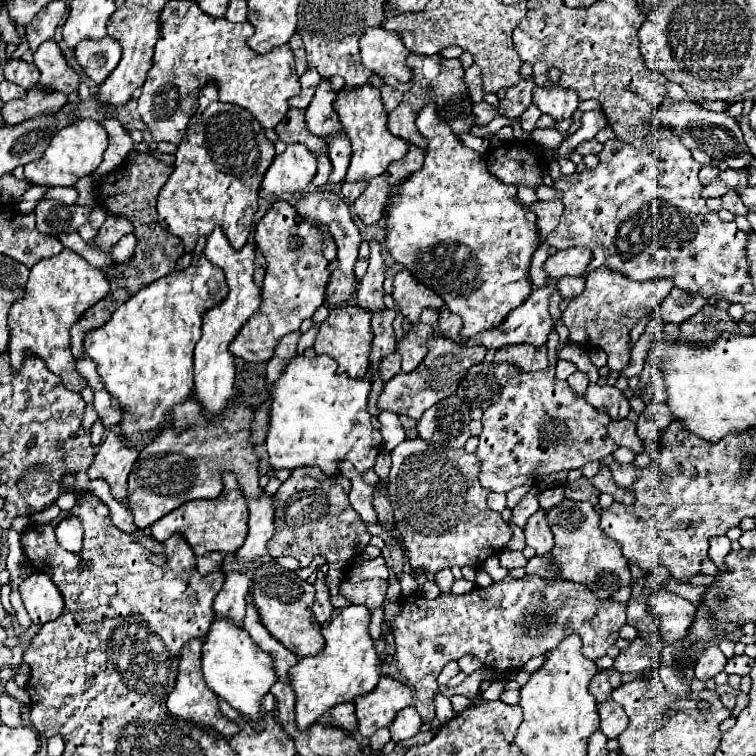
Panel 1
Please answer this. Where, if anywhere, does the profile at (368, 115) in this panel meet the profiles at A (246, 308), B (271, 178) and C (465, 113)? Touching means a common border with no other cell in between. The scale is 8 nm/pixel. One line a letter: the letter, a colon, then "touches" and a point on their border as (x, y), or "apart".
A: apart
B: apart
C: touches (392, 133)

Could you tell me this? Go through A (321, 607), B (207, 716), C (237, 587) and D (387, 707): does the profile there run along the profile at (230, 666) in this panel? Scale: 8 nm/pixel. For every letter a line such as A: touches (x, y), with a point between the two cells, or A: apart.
A: apart
B: touches (201, 672)
C: touches (229, 618)
D: apart

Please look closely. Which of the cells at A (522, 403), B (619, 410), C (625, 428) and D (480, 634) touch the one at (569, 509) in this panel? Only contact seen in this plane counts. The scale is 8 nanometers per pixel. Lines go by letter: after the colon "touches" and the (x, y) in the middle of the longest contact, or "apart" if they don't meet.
A: apart
B: apart
C: apart
D: touches (570, 580)

